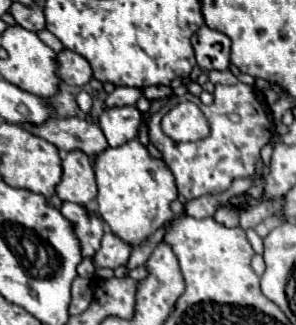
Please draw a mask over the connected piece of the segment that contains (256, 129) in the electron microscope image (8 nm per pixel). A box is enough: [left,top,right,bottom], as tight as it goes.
[148,84,274,198]

